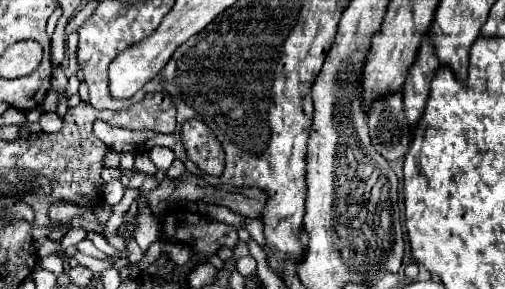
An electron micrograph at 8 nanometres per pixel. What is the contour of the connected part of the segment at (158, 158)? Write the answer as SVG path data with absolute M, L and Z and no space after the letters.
M154 146L148 151L148 156L152 162L160 162L160 170L156 172L156 178L162 180L175 159L174 153L167 147Z

